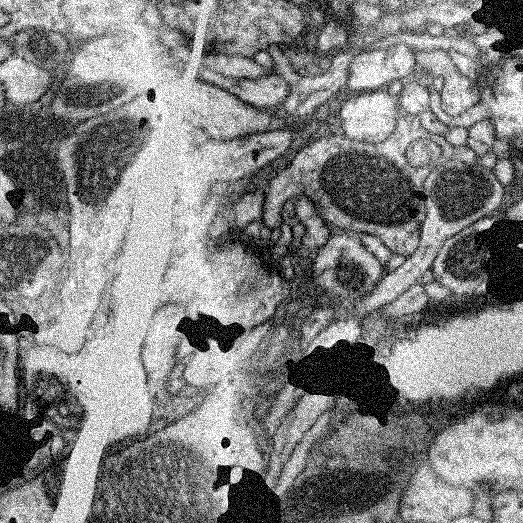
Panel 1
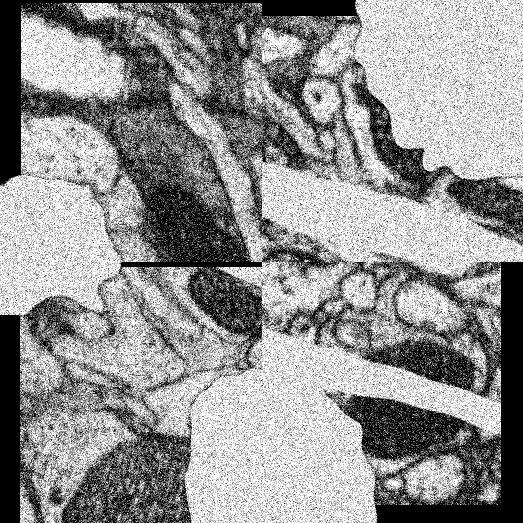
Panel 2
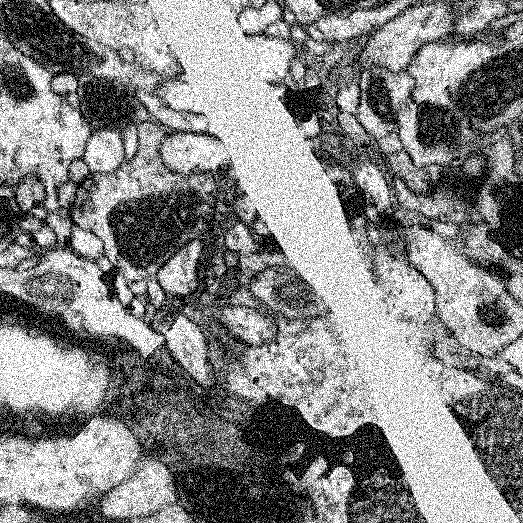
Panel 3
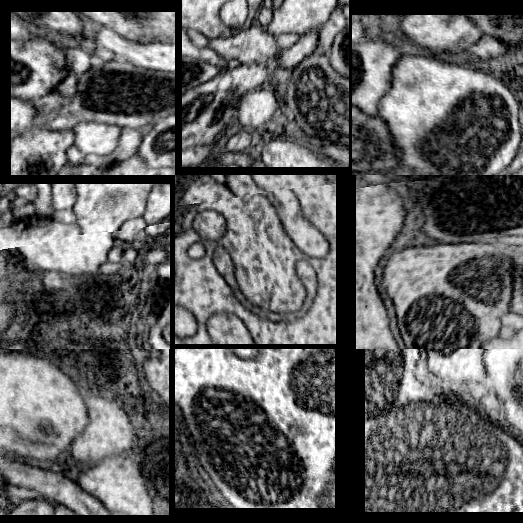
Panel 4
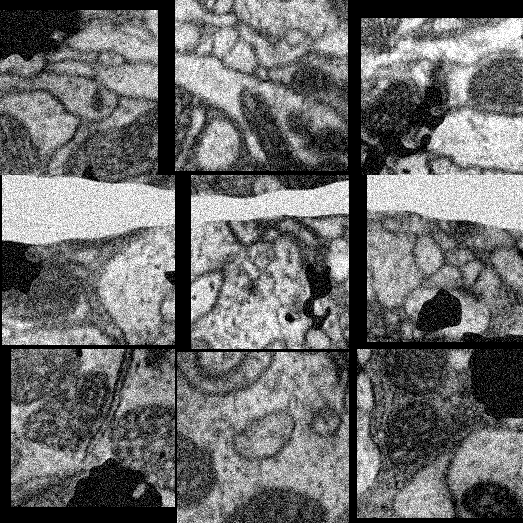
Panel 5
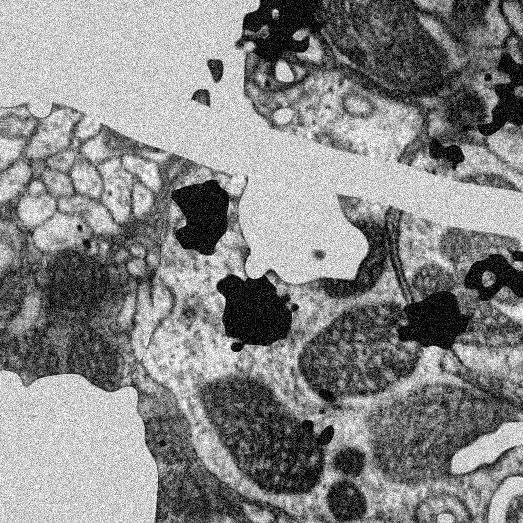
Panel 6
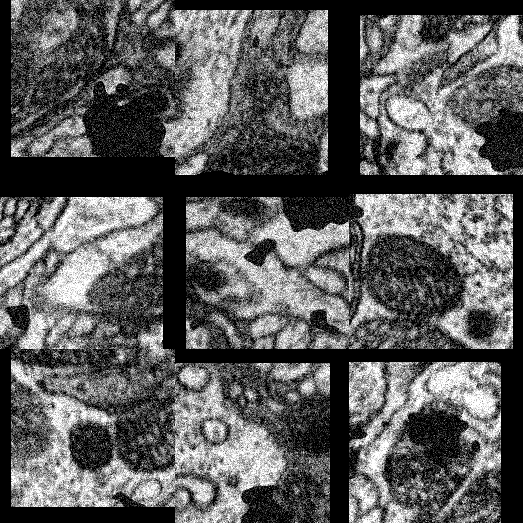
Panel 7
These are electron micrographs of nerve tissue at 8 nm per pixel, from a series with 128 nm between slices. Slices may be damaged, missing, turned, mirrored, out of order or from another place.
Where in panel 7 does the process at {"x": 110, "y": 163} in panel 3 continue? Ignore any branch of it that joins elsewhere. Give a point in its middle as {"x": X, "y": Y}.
{"x": 331, "y": 283}

